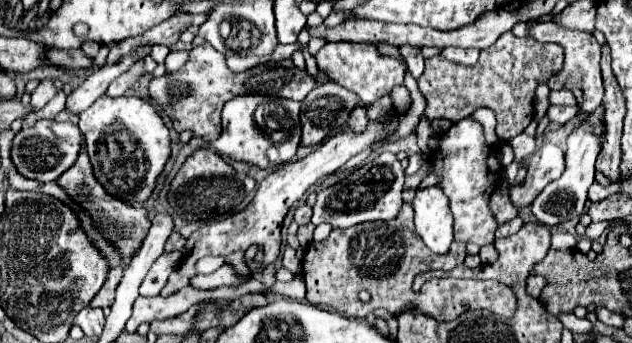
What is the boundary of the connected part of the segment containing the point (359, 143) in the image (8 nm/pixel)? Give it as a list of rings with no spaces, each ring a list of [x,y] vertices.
[[[391,112],[391,116],[383,122],[369,122],[367,130],[363,134],[353,134],[349,130],[343,130],[331,138],[327,138],[317,150],[313,150],[309,156],[305,156],[303,160],[297,162],[289,162],[277,168],[277,172],[269,174],[259,186],[257,186],[257,194],[253,198],[253,202],[239,214],[229,216],[225,220],[219,222],[209,222],[203,228],[199,228],[197,232],[193,232],[187,240],[187,254],[183,250],[183,260],[179,264],[179,268],[169,276],[169,282],[163,286],[161,294],[173,294],[183,286],[191,284],[191,278],[197,274],[195,272],[195,264],[199,258],[211,254],[211,256],[223,256],[225,264],[229,264],[237,276],[253,276],[253,270],[247,266],[245,262],[245,250],[251,244],[257,244],[259,250],[263,250],[263,266],[271,264],[277,256],[279,256],[279,248],[281,248],[281,224],[283,218],[289,210],[291,204],[295,204],[297,200],[301,200],[301,196],[325,174],[337,172],[351,156],[359,154],[361,150],[369,148],[373,142],[379,142],[383,138],[387,138],[395,126],[397,126],[397,112]]]

